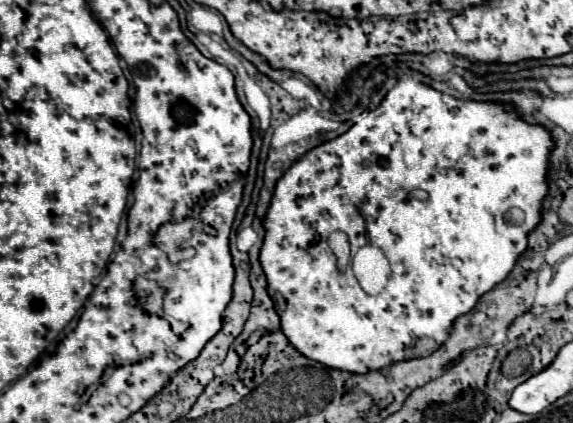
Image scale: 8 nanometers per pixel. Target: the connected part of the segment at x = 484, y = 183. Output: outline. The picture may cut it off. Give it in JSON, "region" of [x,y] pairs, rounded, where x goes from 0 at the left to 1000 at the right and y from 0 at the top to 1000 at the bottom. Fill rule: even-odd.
{"region":[[[700,182],[696,196],[665,239],[665,248],[654,260],[649,251],[637,260],[606,319],[592,319],[592,324],[550,348],[546,357],[529,366],[483,428],[483,442],[480,442],[480,456],[476,456],[476,470],[473,470],[473,485],[469,485],[469,499],[462,513],[466,556],[462,556],[462,570],[455,584],[452,617],[466,650],[469,697],[480,712],[480,726],[487,730],[487,745],[490,745],[490,778],[504,797],[508,816],[539,849],[550,849],[571,868],[613,877],[613,882],[640,882],[647,872],[665,872],[665,868],[675,868],[679,858],[700,853],[700,849],[745,844],[759,825],[766,825],[770,811],[784,797],[791,754],[808,740],[818,740],[843,693],[857,688],[867,669],[874,669],[895,636],[902,608],[916,593],[920,551],[927,541],[934,541],[934,532],[944,518],[941,499],[944,499],[948,466],[955,461],[951,414],[955,414],[955,395],[958,395],[955,376],[958,376],[962,352],[965,352],[965,333],[962,333],[958,314],[941,296],[923,296],[916,286],[906,286],[906,277],[892,248],[805,239],[805,234],[763,220],[745,201],[724,196],[714,182]],[[581,546],[602,546],[613,579],[651,574],[672,593],[686,645],[682,645],[679,674],[661,697],[644,702],[627,678],[613,636],[606,636],[606,641],[588,636],[588,612],[571,579],[571,560]]]}

